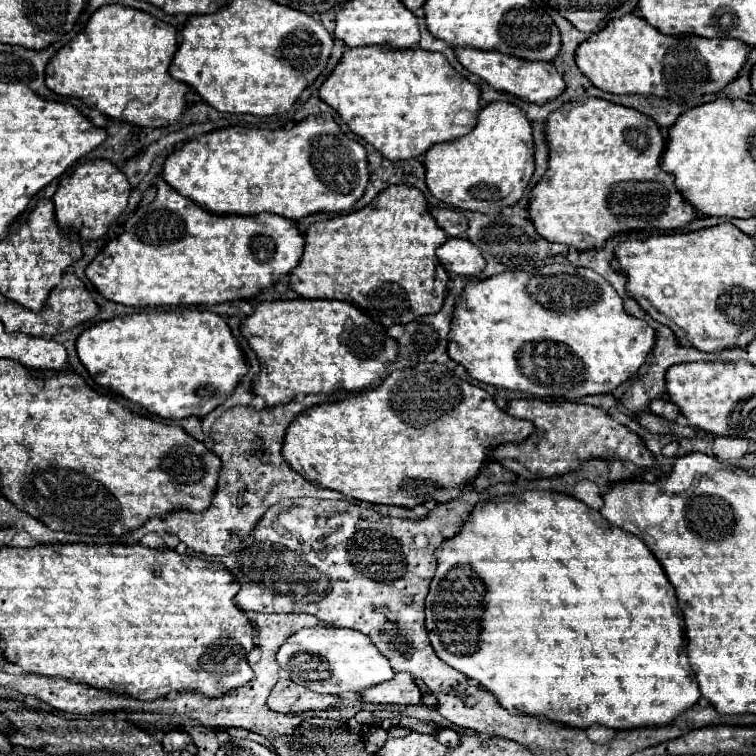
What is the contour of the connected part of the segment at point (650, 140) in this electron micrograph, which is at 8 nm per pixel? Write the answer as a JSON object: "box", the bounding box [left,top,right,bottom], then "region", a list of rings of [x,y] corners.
{"box":[528,99,696,251],"region":[[[574,99],[564,103],[560,109],[552,111],[546,119],[546,143],[550,149],[550,161],[548,161],[548,171],[544,173],[544,177],[536,183],[536,187],[532,189],[532,197],[530,197],[530,205],[528,205],[528,213],[530,213],[530,221],[534,223],[538,235],[542,235],[546,241],[552,243],[562,243],[562,245],[574,245],[576,249],[584,251],[584,249],[592,249],[592,247],[600,247],[606,239],[614,237],[616,233],[622,231],[634,231],[634,229],[644,229],[646,225],[654,227],[654,229],[680,229],[686,223],[690,223],[692,219],[696,219],[696,211],[690,207],[690,203],[684,201],[684,197],[676,191],[674,187],[674,177],[670,173],[664,173],[660,169],[660,157],[664,151],[664,137],[660,135],[658,125],[648,117],[642,115],[636,109],[624,107],[624,105],[616,105],[610,103],[606,99]]]}

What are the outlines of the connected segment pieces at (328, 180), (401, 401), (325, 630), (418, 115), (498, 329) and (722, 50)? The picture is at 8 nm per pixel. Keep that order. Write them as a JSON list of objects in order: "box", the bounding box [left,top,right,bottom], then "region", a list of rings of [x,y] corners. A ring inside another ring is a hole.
[{"box":[162,113,370,221],"region":[[[328,113],[310,115],[304,121],[296,123],[292,129],[268,131],[226,127],[204,133],[186,141],[180,149],[172,151],[162,169],[162,177],[164,181],[168,181],[168,185],[212,213],[256,215],[268,211],[290,221],[298,221],[312,213],[340,213],[352,209],[352,205],[366,191],[368,175],[370,171],[366,149],[358,141],[346,137]]]},{"box":[282,363,534,507],"region":[[[420,363],[408,369],[392,371],[378,389],[358,393],[342,401],[314,405],[302,411],[286,429],[282,455],[286,463],[306,481],[318,487],[340,491],[348,499],[416,507],[426,501],[446,503],[470,487],[472,477],[488,461],[494,447],[502,443],[524,441],[534,433],[530,421],[508,415],[498,409],[492,395],[462,381],[446,365]]]},{"box":[276,627,394,695],"region":[[[306,627],[290,635],[276,653],[280,669],[290,673],[294,683],[308,687],[316,693],[338,695],[346,691],[362,691],[374,687],[382,681],[392,679],[394,669],[388,659],[374,647],[374,643],[354,629],[334,629],[334,627]]]},{"box":[320,47,480,161],"region":[[[360,47],[346,49],[342,59],[332,69],[328,79],[320,87],[320,99],[328,103],[348,123],[350,131],[370,143],[390,161],[422,157],[428,147],[444,141],[458,139],[476,127],[480,111],[480,87],[456,73],[442,53],[416,49],[382,49]]]},{"box":[446,263,656,401],"region":[[[554,263],[554,265],[540,267],[532,273],[528,273],[528,271],[508,271],[508,273],[494,275],[488,281],[484,279],[484,281],[466,283],[466,287],[464,287],[462,295],[458,297],[456,307],[454,307],[454,317],[452,317],[452,327],[450,327],[450,333],[448,333],[446,351],[448,351],[450,359],[460,363],[466,369],[466,373],[476,381],[482,381],[482,383],[488,383],[488,385],[494,385],[494,387],[502,387],[502,389],[510,389],[510,391],[524,391],[524,393],[530,393],[530,395],[536,395],[536,397],[548,399],[548,401],[554,401],[554,399],[576,401],[584,395],[610,393],[612,389],[626,383],[640,369],[640,365],[646,361],[646,355],[652,351],[654,341],[656,341],[654,329],[646,321],[626,315],[626,311],[622,307],[622,299],[618,297],[614,287],[606,279],[602,279],[596,271],[584,269],[584,267],[574,267],[574,265]]]},{"box":[574,13,748,103],"region":[[[626,13],[606,23],[604,29],[582,41],[574,53],[578,69],[594,87],[624,95],[658,95],[680,103],[690,103],[706,93],[724,89],[738,77],[748,45],[738,39],[704,39],[696,35],[664,35],[648,25],[640,15]]]}]

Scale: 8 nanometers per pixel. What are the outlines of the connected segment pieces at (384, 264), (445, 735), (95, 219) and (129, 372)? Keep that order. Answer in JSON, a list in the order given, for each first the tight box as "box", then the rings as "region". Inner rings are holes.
[{"box":[288,185,450,327],"region":[[[390,185],[380,191],[370,205],[358,211],[312,223],[306,229],[304,237],[304,255],[298,267],[288,273],[290,289],[296,291],[300,297],[338,299],[352,303],[372,321],[384,327],[406,325],[420,315],[440,311],[450,279],[436,257],[436,249],[446,241],[446,233],[436,225],[436,221],[428,213],[426,199],[418,189],[406,185]]]},{"box":[436,729,460,747],"region":[[[440,729],[440,731],[436,733],[436,739],[438,739],[440,743],[450,745],[450,747],[458,747],[458,743],[460,743],[460,735],[458,735],[456,731],[452,731],[452,729]]]},{"box":[52,159,130,241],"region":[[[96,159],[86,161],[68,171],[52,197],[56,205],[56,219],[60,227],[76,229],[84,241],[100,239],[112,221],[126,209],[126,201],[130,195],[130,183],[126,181],[126,175],[110,161]]]},{"box":[76,309,248,419],"region":[[[198,309],[132,313],[96,323],[78,335],[76,353],[82,365],[88,369],[90,377],[98,385],[134,403],[140,403],[150,413],[160,415],[164,419],[184,419],[184,417],[202,419],[232,395],[238,381],[248,371],[244,355],[224,319],[212,311],[198,311]]]}]

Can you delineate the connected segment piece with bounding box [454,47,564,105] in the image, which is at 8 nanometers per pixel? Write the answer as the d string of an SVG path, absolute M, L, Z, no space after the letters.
M456 47L456 59L460 61L460 65L478 75L480 79L484 79L492 89L502 91L502 93L510 93L516 95L524 101L530 103L546 103L554 97L558 97L564 91L564 79L562 75L556 71L556 67L552 63L544 63L544 61L524 61L520 57L512 57L512 55L502 55L498 51L476 51L472 47Z

